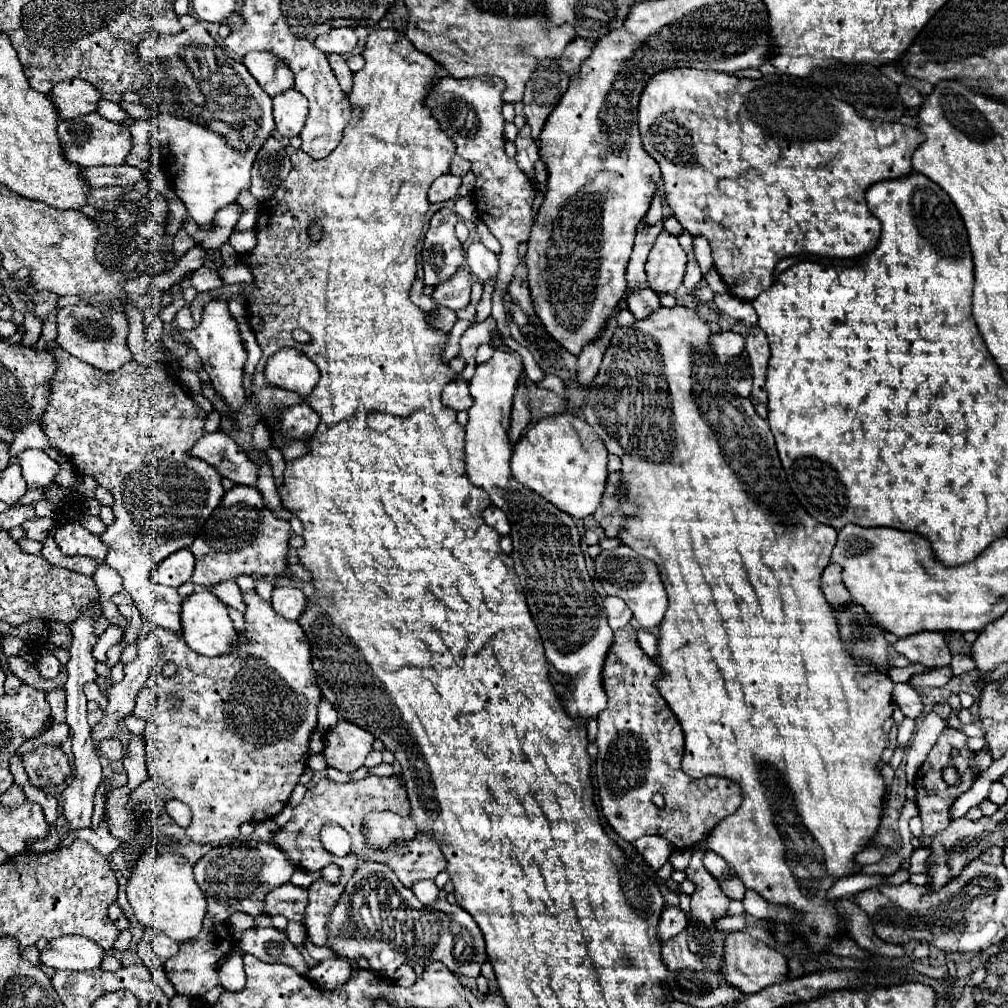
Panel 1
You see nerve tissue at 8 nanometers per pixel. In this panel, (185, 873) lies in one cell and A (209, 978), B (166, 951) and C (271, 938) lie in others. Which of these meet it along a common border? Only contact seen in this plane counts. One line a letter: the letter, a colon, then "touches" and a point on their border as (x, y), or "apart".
A: touches (206, 906)
B: touches (164, 933)
C: apart

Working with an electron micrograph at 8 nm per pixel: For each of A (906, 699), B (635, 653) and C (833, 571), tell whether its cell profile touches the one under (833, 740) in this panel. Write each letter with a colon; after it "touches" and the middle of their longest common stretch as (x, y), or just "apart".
A: touches (890, 694)
B: touches (683, 751)
C: touches (822, 590)

